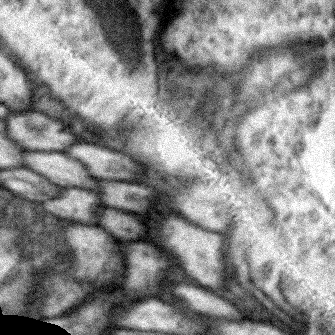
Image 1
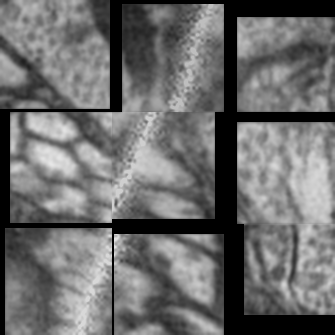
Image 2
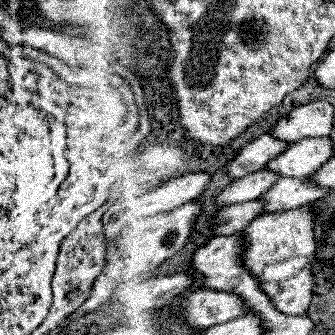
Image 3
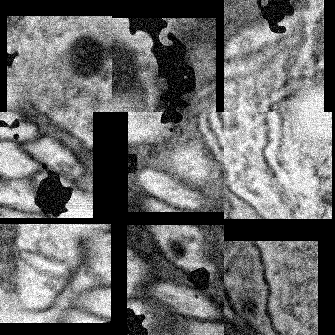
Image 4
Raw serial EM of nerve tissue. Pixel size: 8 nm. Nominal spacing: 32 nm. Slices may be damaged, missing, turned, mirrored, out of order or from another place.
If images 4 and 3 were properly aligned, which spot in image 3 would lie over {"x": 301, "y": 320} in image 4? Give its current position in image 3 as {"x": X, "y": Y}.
{"x": 18, "y": 312}

